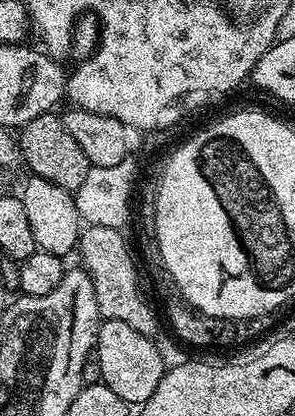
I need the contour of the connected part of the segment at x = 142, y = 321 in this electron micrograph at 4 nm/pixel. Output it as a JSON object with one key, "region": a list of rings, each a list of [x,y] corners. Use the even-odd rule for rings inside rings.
{"region":[[[112,226],[83,227],[76,252],[77,255],[82,255],[81,267],[92,278],[99,317],[102,320],[124,322],[127,326],[132,326],[132,330],[140,330],[140,334],[153,337],[158,328],[158,320],[160,324],[160,316],[150,309],[150,304],[138,285],[138,268],[134,265],[130,244],[122,235],[119,229]]]}

